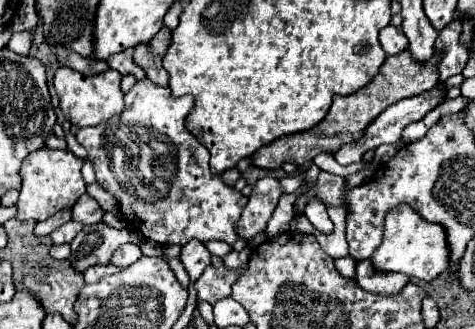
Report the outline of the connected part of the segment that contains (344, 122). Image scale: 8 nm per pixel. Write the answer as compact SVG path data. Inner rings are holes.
M407 49L399 55L387 57L379 75L375 77L375 81L371 81L369 85L365 85L363 89L359 89L347 97L335 95L329 113L325 115L325 119L319 125L315 125L315 129L287 135L287 137L279 137L277 141L271 141L269 145L261 147L259 151L255 151L251 155L251 165L259 167L259 169L281 169L283 163L295 163L299 167L305 167L319 153L337 153L343 145L349 145L349 143L355 143L357 139L361 139L367 125L379 113L383 113L389 105L397 103L399 99L415 97L419 93L433 89L439 83L435 63L437 63L437 55L433 55L433 59L421 67L421 63L415 63L411 59L411 53Z

